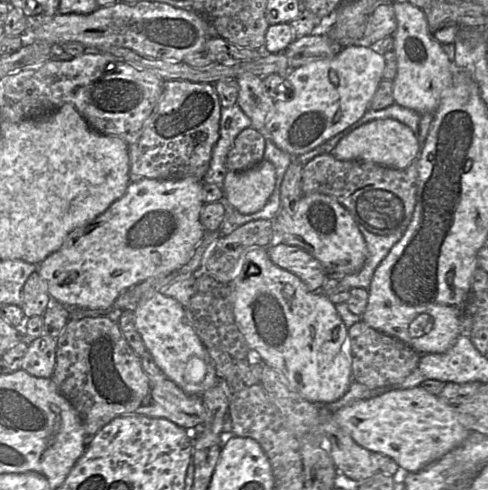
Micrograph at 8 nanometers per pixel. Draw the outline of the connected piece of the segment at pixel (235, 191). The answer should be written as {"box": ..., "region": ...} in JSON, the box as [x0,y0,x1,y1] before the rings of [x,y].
{"box":[223,159,275,214],"region":[[[264,159],[247,170],[228,170],[223,182],[224,197],[240,213],[252,214],[266,205],[275,184],[275,167]]]}

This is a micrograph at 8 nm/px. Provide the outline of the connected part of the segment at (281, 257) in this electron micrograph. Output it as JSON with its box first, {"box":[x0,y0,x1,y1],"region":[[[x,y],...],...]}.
{"box":[267,243,329,292],"region":[[[280,243],[267,251],[275,265],[298,276],[311,291],[319,292],[329,277],[323,265],[300,247]]]}

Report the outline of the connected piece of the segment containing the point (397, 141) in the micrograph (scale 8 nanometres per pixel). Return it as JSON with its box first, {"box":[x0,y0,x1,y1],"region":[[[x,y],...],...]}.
{"box":[331,119,420,170],"region":[[[378,119],[363,124],[345,136],[331,154],[338,160],[363,161],[403,170],[418,159],[420,152],[419,141],[409,127],[394,119]]]}

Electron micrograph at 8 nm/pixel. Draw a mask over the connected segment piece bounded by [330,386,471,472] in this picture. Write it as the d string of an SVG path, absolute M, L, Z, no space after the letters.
M421 386L394 388L330 412L360 446L391 457L404 470L418 472L460 446L471 432L458 420L455 406L442 402Z

